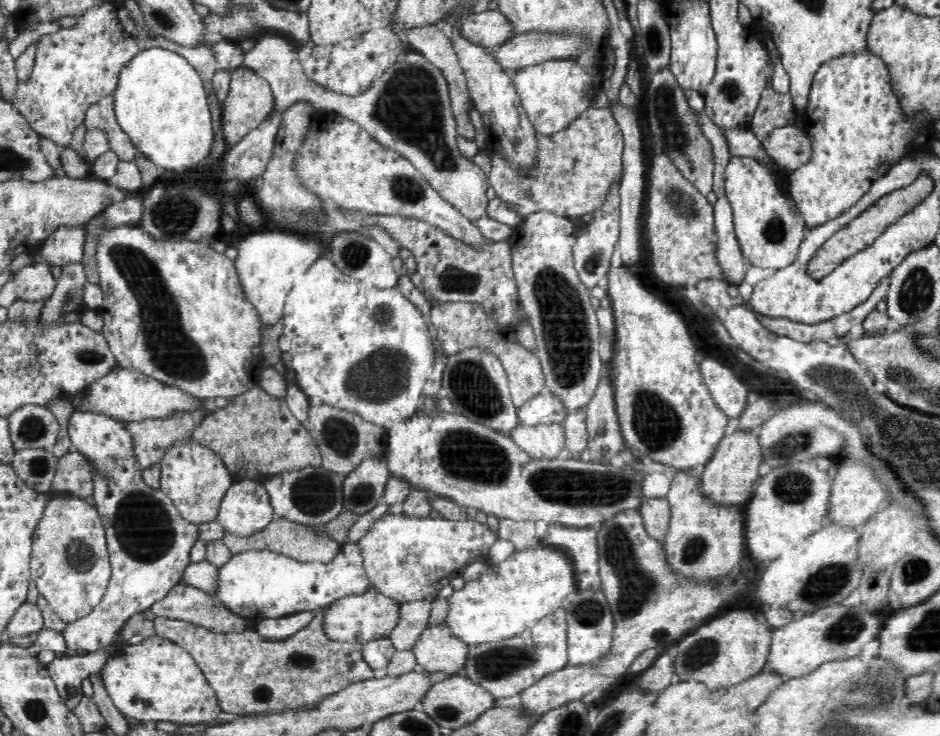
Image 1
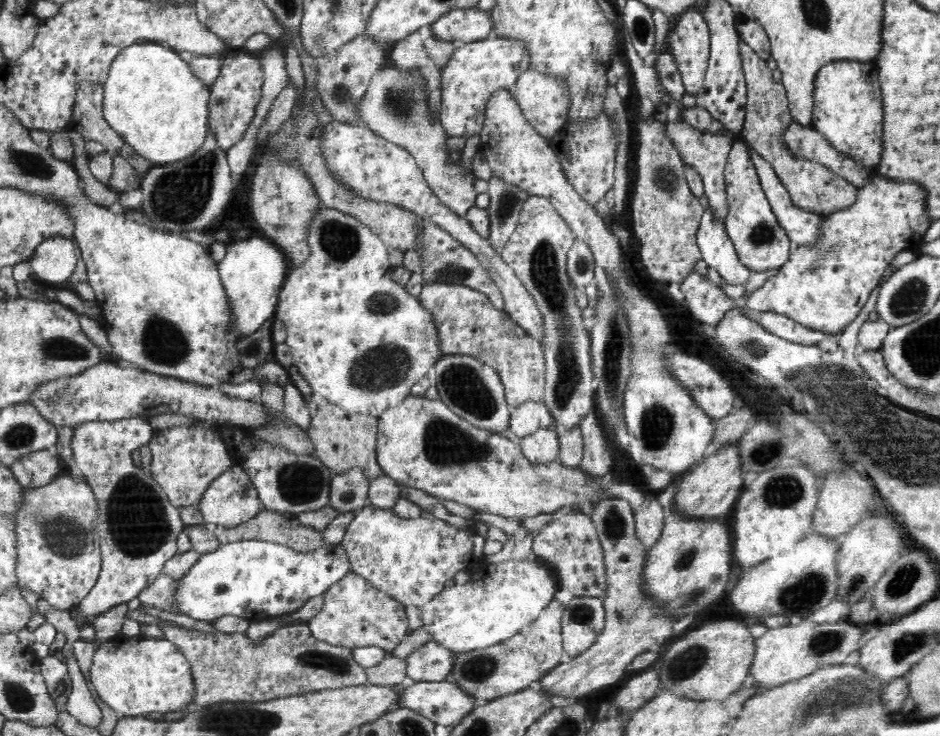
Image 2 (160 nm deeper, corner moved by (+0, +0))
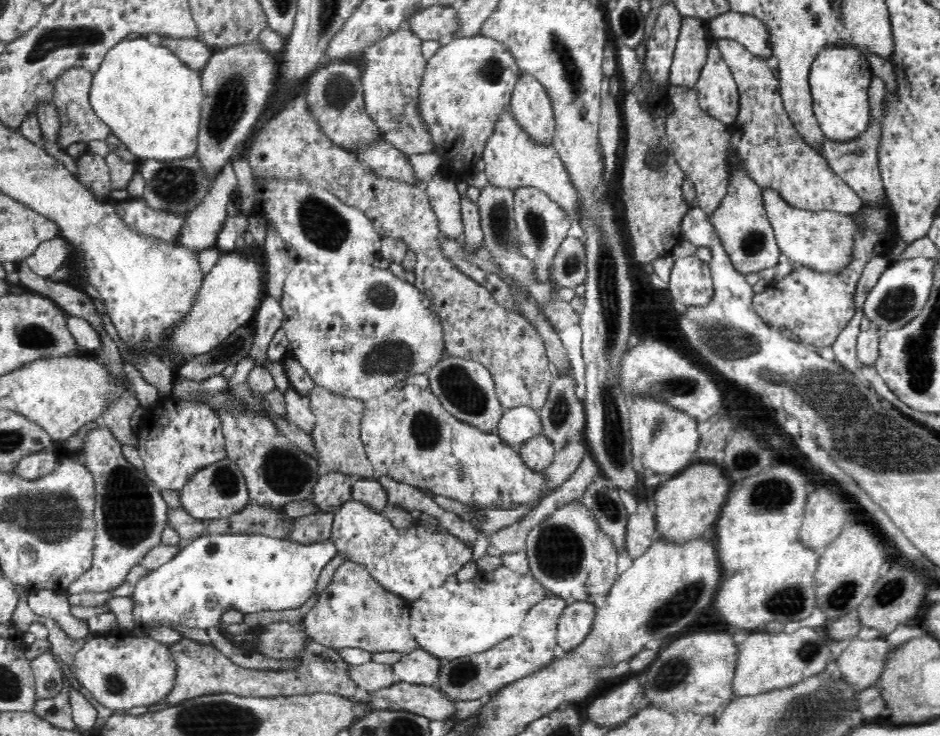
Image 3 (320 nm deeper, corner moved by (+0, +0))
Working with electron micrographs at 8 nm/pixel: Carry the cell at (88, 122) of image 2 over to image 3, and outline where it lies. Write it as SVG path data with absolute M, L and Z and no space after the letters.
M72 67L59 74L55 82L54 101L51 102L57 108L60 126L57 134L57 145L64 150L76 143L90 143L96 140L106 140L111 133L110 127L93 111L89 103L89 92L93 83L92 72L82 67Z

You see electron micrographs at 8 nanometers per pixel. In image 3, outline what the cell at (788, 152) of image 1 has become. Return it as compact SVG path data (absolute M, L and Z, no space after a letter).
M876 74L871 78L868 94L870 94L871 107L871 124L867 129L859 134L859 137L853 138L850 142L832 141L832 139L825 139L821 144L820 154L827 161L829 168L840 178L846 185L852 187L856 194L863 201L864 208L870 202L877 202L882 195L885 195L885 188L882 181L879 165L879 151L880 151L880 120L881 115L884 114L884 96L887 88L885 82Z

